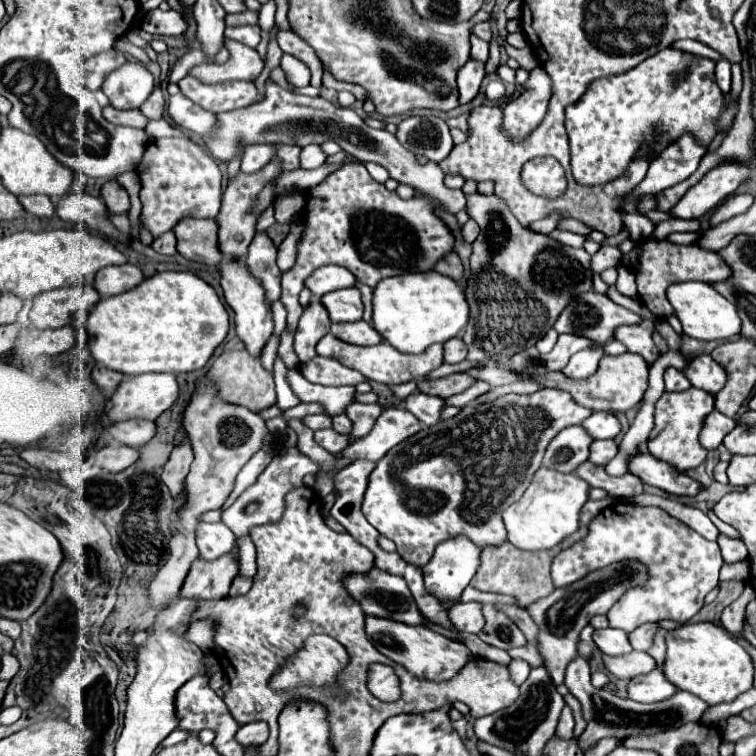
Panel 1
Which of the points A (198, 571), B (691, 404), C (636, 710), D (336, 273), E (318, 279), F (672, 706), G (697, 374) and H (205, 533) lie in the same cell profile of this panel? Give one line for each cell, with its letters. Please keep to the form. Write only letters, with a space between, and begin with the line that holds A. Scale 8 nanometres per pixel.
A
B
C F
D E
G
H

